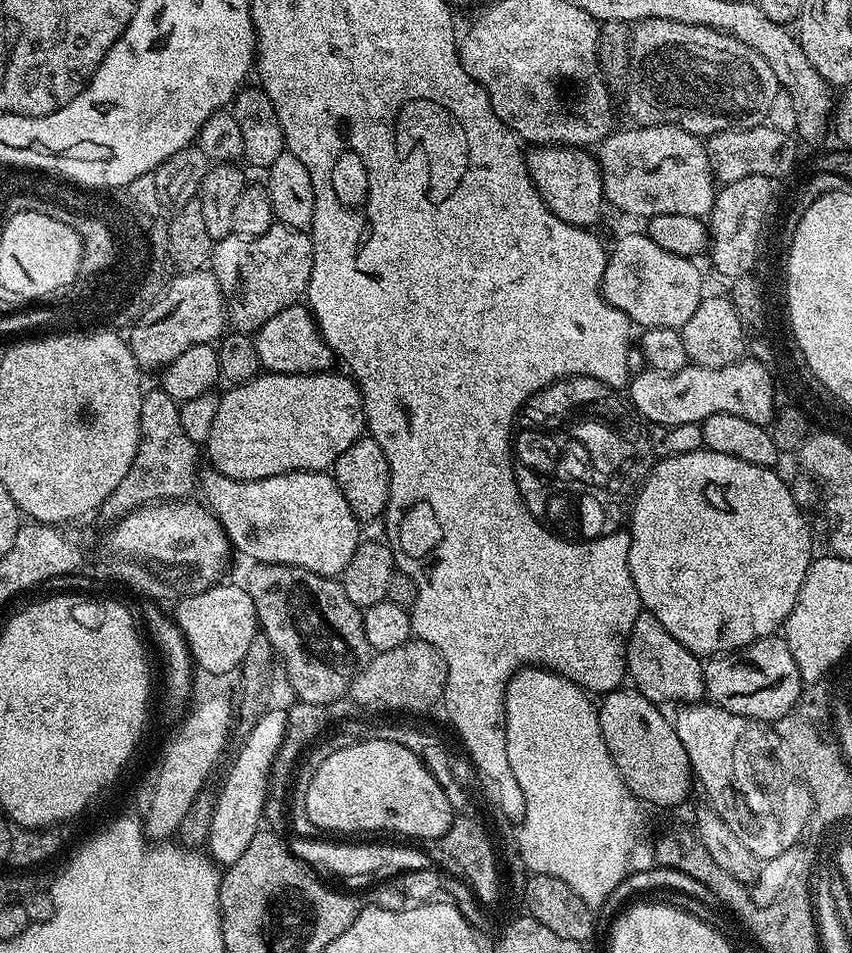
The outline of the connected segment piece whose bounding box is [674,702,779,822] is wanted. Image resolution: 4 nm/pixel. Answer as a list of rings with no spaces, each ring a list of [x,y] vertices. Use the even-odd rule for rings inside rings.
[[[711,702],[689,703],[681,707],[680,713],[674,716],[676,733],[682,742],[682,746],[688,755],[688,761],[692,767],[693,777],[704,787],[708,795],[707,802],[710,808],[719,818],[726,822],[726,800],[730,800],[730,788],[726,784],[726,770],[732,768],[734,750],[750,750],[750,746],[756,742],[758,748],[770,748],[776,744],[779,734],[771,723],[755,720],[742,714],[734,714],[730,710],[718,707]],[[728,794],[728,796],[726,796]]]

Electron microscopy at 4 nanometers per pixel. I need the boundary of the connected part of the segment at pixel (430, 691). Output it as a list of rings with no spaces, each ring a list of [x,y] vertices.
[[[413,638],[394,650],[375,653],[354,678],[350,700],[372,712],[424,712],[443,701],[447,673],[446,658],[426,641]]]

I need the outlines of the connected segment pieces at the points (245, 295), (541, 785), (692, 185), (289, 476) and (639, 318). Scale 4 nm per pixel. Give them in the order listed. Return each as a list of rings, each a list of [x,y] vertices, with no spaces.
[[[276,222],[266,234],[242,236],[233,234],[218,242],[216,251],[216,281],[226,297],[226,316],[233,329],[245,334],[255,333],[274,314],[297,303],[307,293],[312,269],[312,237],[299,228],[288,228]]]
[[[521,668],[508,679],[504,729],[506,758],[510,758],[510,770],[514,770],[522,798],[526,798],[524,818],[519,821],[520,833],[516,836],[521,862],[529,873],[562,878],[586,906],[600,910],[608,895],[629,875],[628,855],[636,848],[641,805],[618,774],[610,750],[606,750],[600,714],[592,700],[584,689],[549,668]]]
[[[675,124],[631,127],[613,131],[598,145],[605,201],[628,216],[690,214],[707,217],[716,201],[718,181],[712,174],[705,141]]]
[[[204,466],[198,472],[198,488],[202,493],[203,499],[206,501],[207,507],[210,509],[213,516],[226,526],[228,534],[228,543],[233,549],[236,548],[244,556],[249,556],[249,561],[258,564],[293,564],[302,570],[310,570],[319,576],[330,576],[333,578],[339,577],[346,570],[346,566],[350,562],[350,558],[354,558],[354,550],[362,542],[360,536],[361,521],[357,520],[356,515],[350,510],[350,502],[346,502],[346,494],[342,494],[342,490],[338,486],[336,477],[329,474],[327,471],[322,472],[287,472],[286,474],[278,474],[270,478],[258,478],[257,480],[235,480],[226,474],[222,474],[211,466]]]
[[[643,231],[632,232],[624,236],[616,245],[611,245],[608,265],[602,278],[601,292],[604,301],[626,314],[632,319],[633,325],[646,328],[674,328],[679,330],[682,325],[698,310],[701,300],[706,295],[704,280],[696,269],[695,259],[670,254],[670,250],[662,250],[658,242],[654,242]]]

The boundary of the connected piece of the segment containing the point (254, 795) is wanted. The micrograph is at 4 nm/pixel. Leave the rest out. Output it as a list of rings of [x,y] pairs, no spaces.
[[[283,707],[271,708],[251,721],[252,729],[228,768],[224,789],[216,792],[214,822],[210,822],[206,852],[217,865],[227,866],[238,862],[238,858],[242,858],[242,853],[246,851],[246,846],[250,846],[256,833],[261,831],[264,803],[268,801],[268,786],[272,778],[272,763],[282,746],[282,738],[288,725],[287,711]]]

